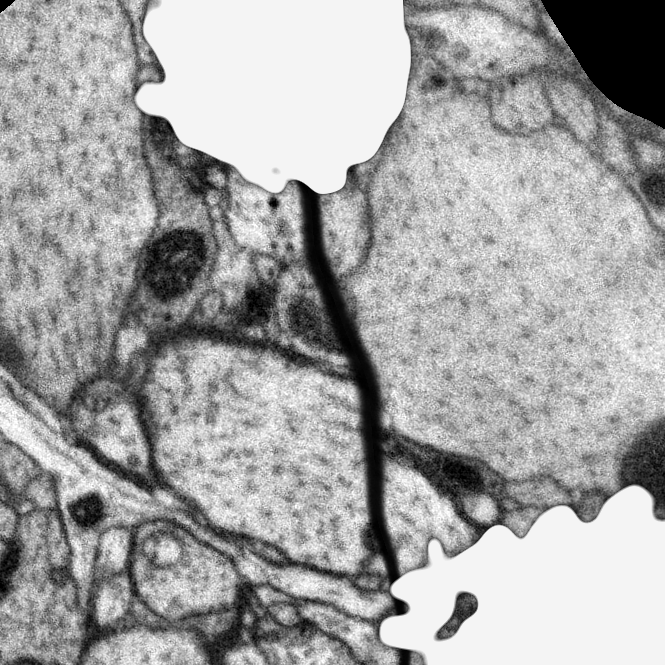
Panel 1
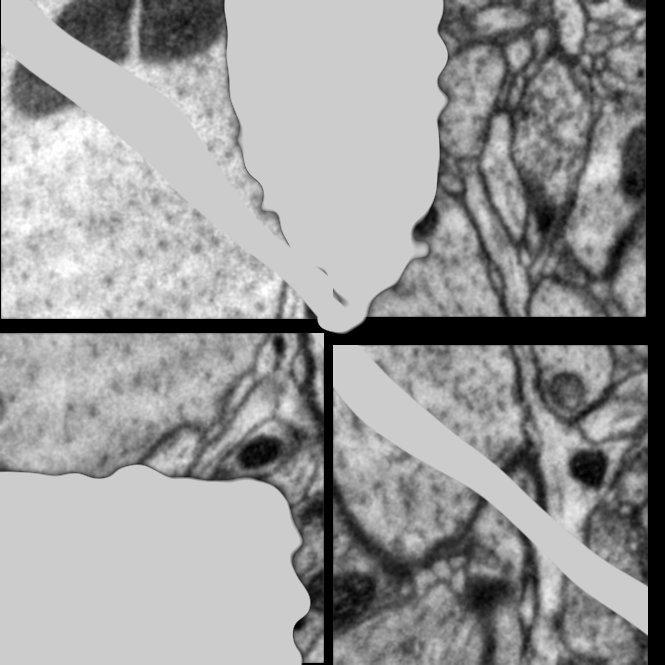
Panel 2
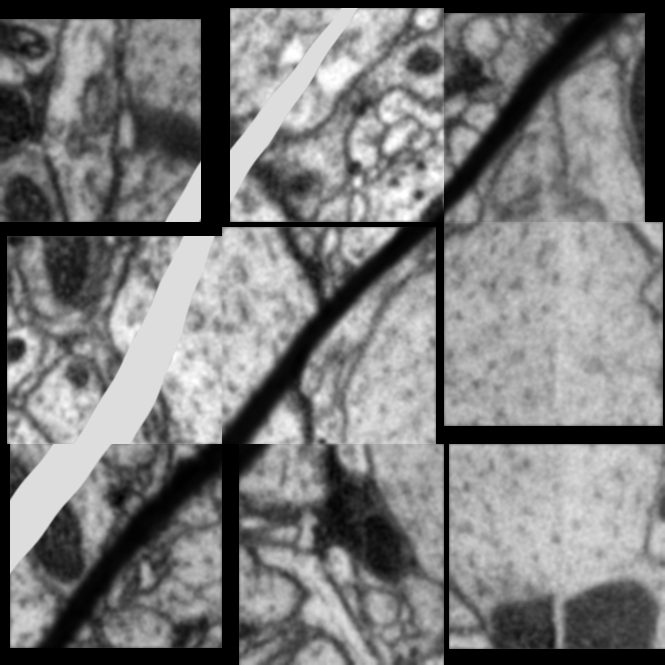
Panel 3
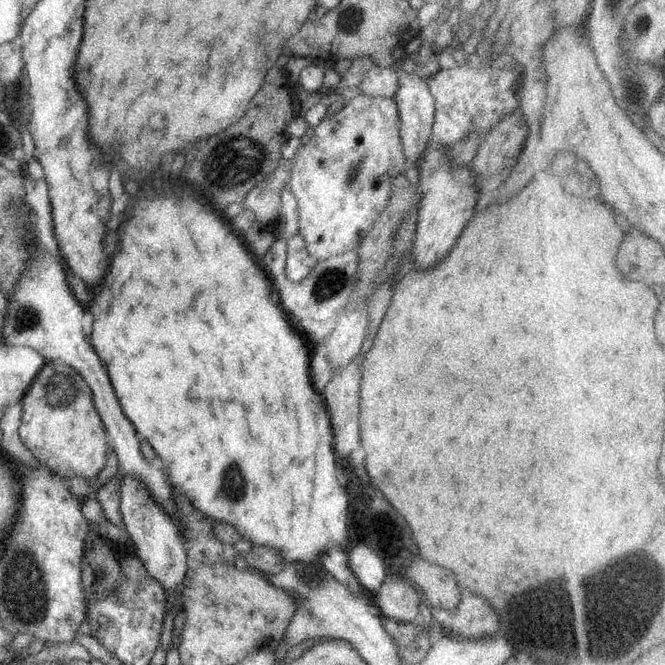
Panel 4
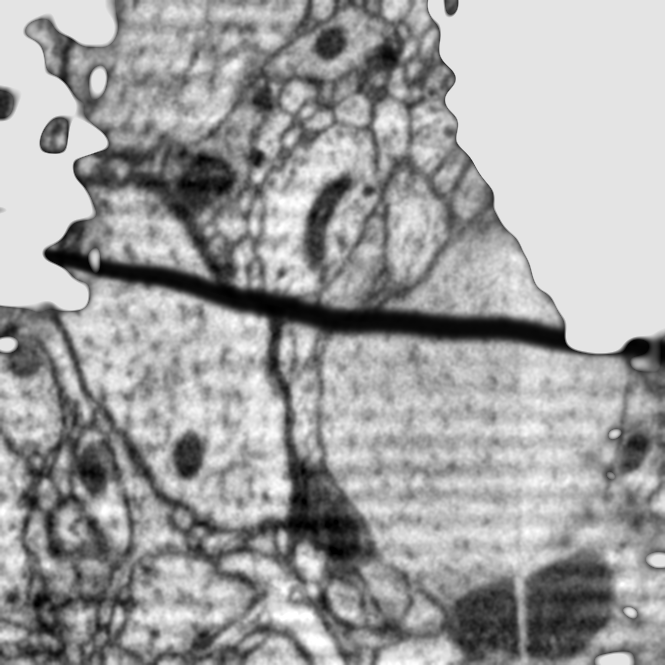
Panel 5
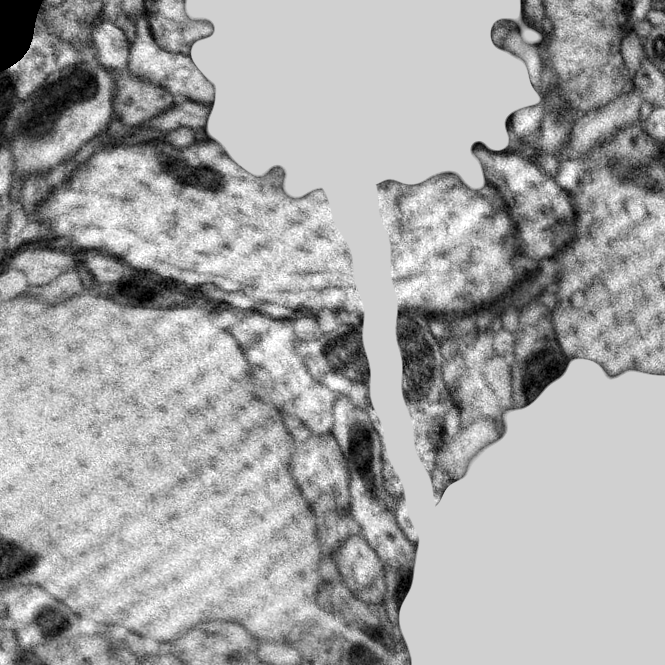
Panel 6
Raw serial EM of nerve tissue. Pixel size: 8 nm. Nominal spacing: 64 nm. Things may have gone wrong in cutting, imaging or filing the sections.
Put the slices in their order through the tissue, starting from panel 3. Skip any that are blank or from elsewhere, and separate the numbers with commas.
3, 5, 4, 2, 1, 6

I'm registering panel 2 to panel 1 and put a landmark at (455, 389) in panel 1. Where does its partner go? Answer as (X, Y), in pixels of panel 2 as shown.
(225, 251)

